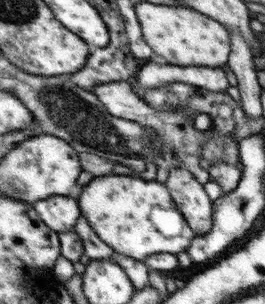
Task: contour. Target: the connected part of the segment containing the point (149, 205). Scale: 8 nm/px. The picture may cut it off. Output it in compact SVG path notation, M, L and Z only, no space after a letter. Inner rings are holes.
M137 175L95 176L92 180L91 184L84 186L85 190L81 189L79 204L83 214L91 220L91 226L111 248L115 248L115 252L127 254L137 260L145 260L147 256L159 252L179 254L185 252L191 246L193 238L197 237L194 229L183 218L183 214L177 210L165 184L156 181L147 182ZM153 214L165 214L165 220L169 220L165 222L167 226L163 226L163 222L159 226L159 220L155 220ZM173 218L179 218L179 234L175 232L175 222L171 224Z

